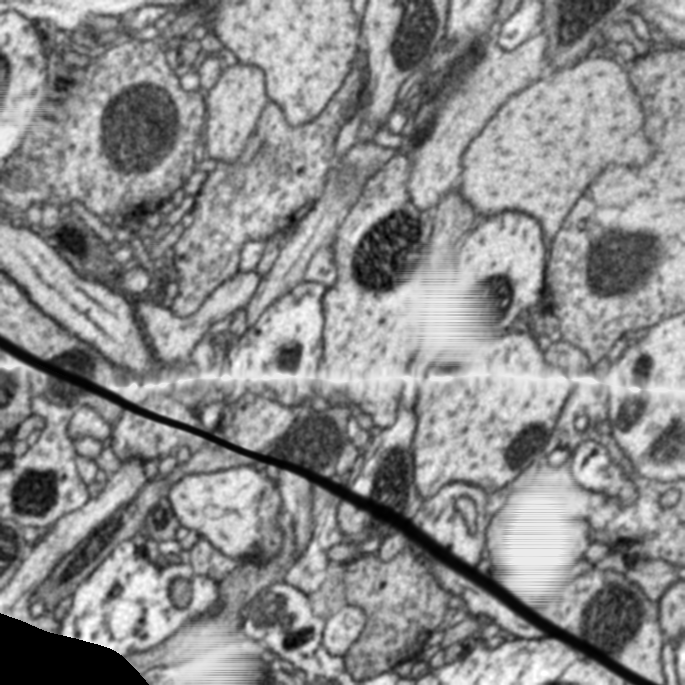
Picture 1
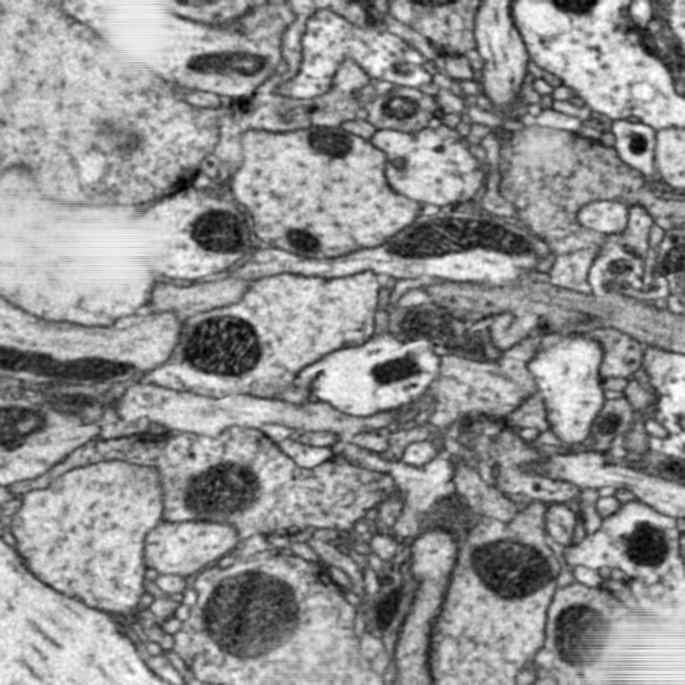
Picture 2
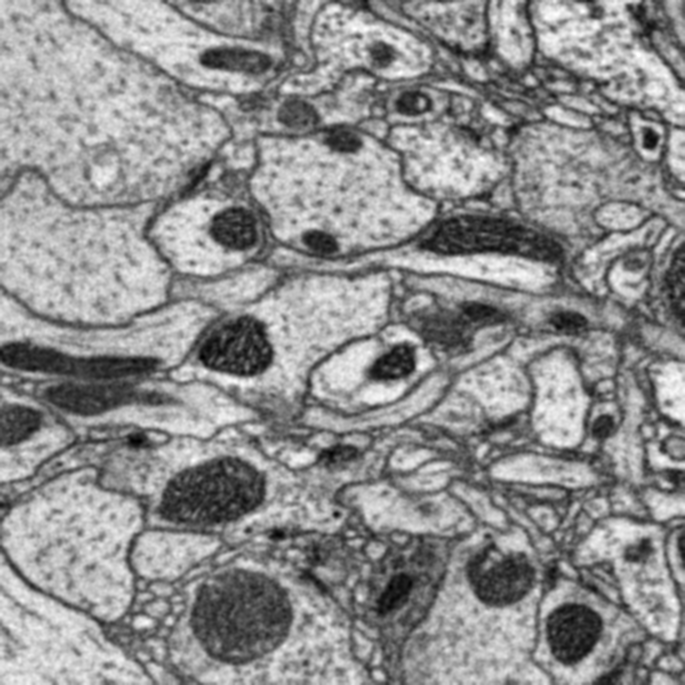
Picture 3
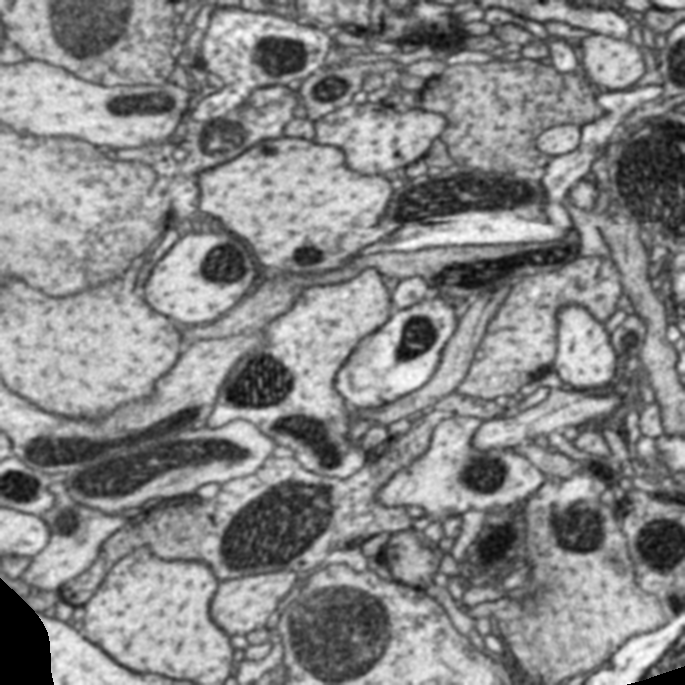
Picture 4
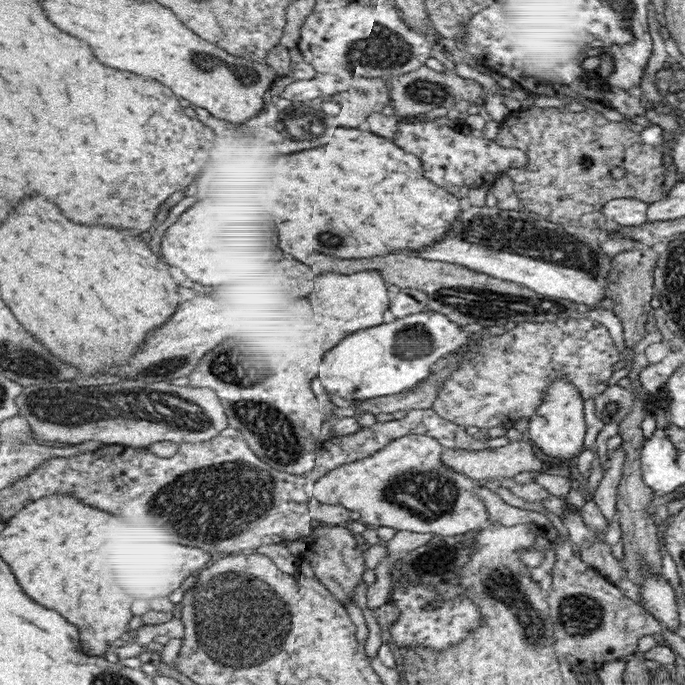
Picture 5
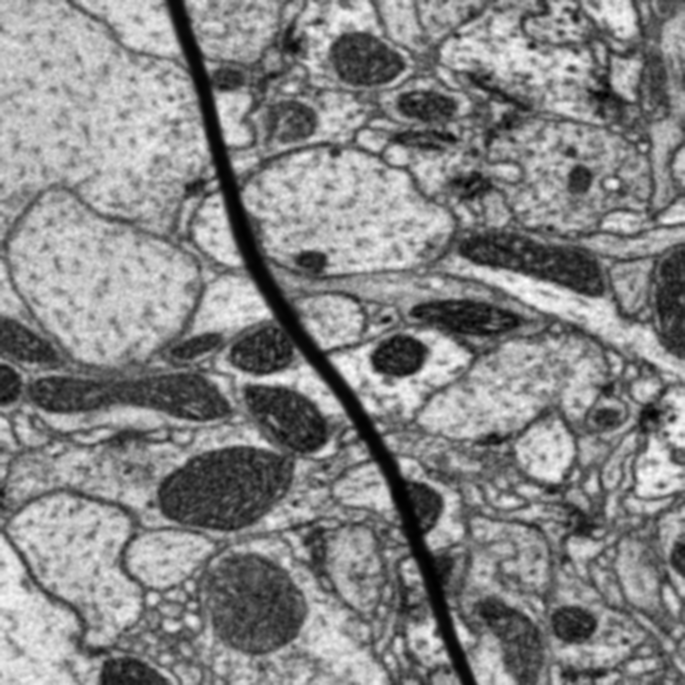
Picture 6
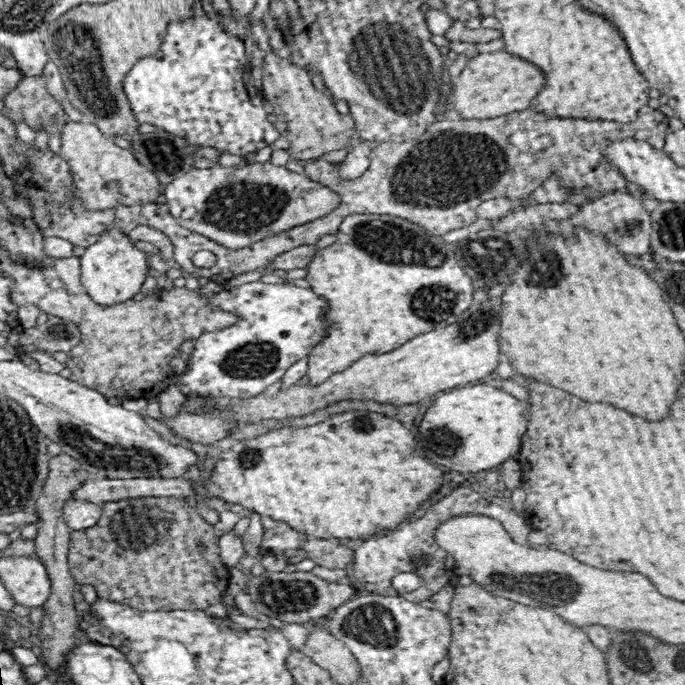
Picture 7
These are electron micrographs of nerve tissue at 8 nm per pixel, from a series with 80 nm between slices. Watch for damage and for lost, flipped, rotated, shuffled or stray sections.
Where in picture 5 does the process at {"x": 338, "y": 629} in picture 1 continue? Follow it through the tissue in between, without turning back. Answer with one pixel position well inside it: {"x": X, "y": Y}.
{"x": 629, "y": 213}

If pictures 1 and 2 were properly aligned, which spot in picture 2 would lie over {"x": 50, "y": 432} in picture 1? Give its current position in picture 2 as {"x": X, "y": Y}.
{"x": 586, "y": 559}

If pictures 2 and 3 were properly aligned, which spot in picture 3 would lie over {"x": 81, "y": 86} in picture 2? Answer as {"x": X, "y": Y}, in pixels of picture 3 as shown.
{"x": 92, "y": 83}

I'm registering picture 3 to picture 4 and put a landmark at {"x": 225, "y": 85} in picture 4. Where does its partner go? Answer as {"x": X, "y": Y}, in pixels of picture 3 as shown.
{"x": 319, "y": 66}

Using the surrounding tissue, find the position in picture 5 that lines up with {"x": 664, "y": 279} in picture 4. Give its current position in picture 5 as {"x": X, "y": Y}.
{"x": 658, "y": 366}

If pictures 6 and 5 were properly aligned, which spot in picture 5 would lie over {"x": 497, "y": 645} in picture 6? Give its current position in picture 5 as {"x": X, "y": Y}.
{"x": 513, "y": 631}

